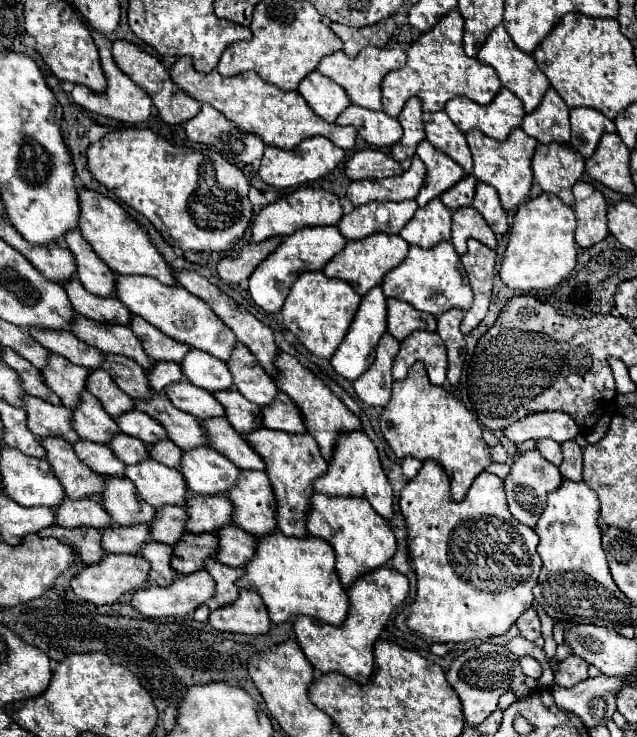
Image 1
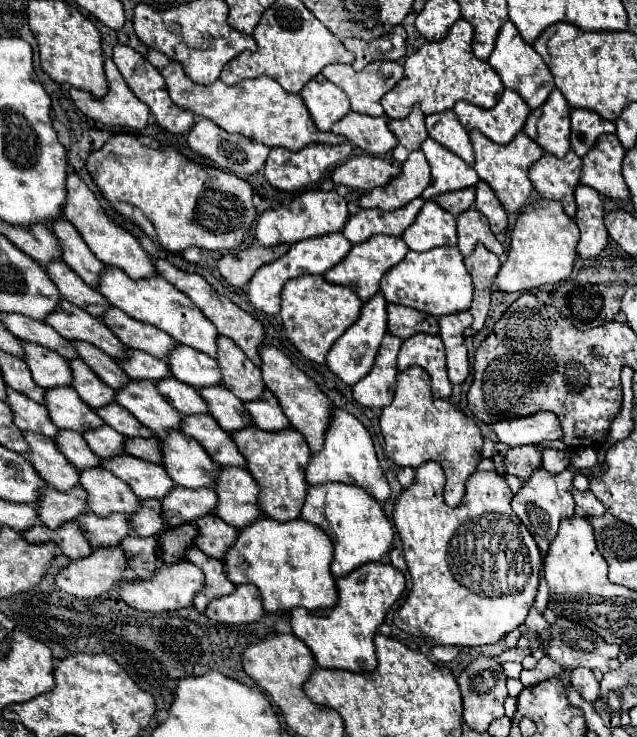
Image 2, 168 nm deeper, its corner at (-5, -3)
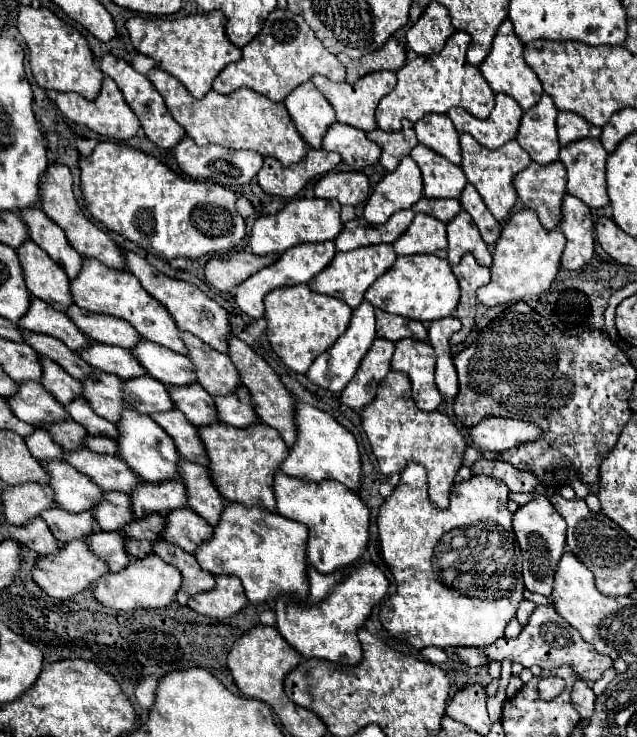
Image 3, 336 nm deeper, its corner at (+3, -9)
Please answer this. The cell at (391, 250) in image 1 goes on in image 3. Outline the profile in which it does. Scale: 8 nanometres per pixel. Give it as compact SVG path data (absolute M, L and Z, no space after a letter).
M369 245L369 247L353 249L347 253L335 253L333 263L329 263L329 267L325 267L325 271L315 275L307 285L315 293L343 299L351 309L355 309L363 301L363 295L371 287L371 283L377 277L381 277L387 269L391 269L395 259L397 255L393 251L393 245Z

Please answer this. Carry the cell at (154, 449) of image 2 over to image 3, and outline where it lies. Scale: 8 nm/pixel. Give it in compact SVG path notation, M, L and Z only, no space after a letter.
M87 435L83 439L83 445L95 453L107 453L107 455L117 455L117 443L109 437L91 437Z

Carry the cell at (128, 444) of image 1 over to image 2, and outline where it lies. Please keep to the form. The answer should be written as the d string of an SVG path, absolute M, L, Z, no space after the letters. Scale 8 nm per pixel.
M103 425L101 429L95 429L95 431L87 431L83 437L89 443L89 447L93 449L93 453L97 453L101 459L125 455L127 437L117 433L109 425Z

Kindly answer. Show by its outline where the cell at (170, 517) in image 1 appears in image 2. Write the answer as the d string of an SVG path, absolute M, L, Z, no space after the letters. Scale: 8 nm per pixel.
M149 499L149 501L141 501L141 503L143 505L141 505L139 513L129 517L135 533L139 537L159 537L167 529L167 523L165 523L163 511L161 511L161 501Z

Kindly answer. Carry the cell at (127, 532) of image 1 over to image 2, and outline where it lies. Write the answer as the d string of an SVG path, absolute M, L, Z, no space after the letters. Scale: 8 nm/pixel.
M93 513L77 519L85 537L93 547L119 547L125 537L133 533L133 527L125 515L97 517Z

